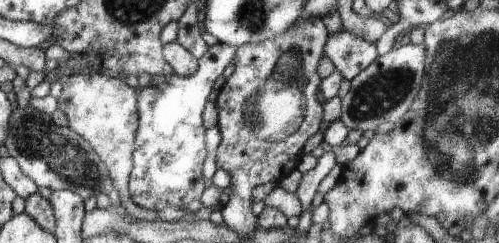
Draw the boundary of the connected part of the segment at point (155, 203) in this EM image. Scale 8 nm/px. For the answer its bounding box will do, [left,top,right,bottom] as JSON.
[129,42,238,212]

